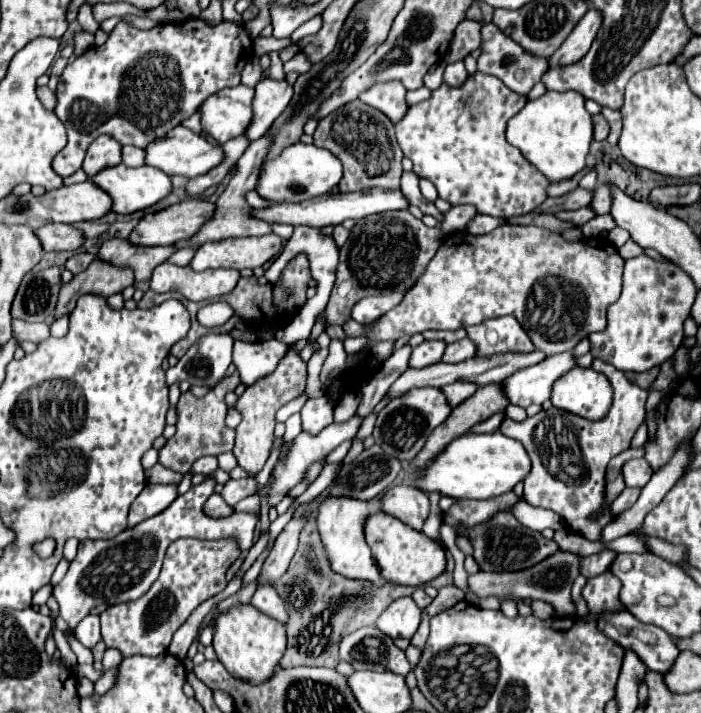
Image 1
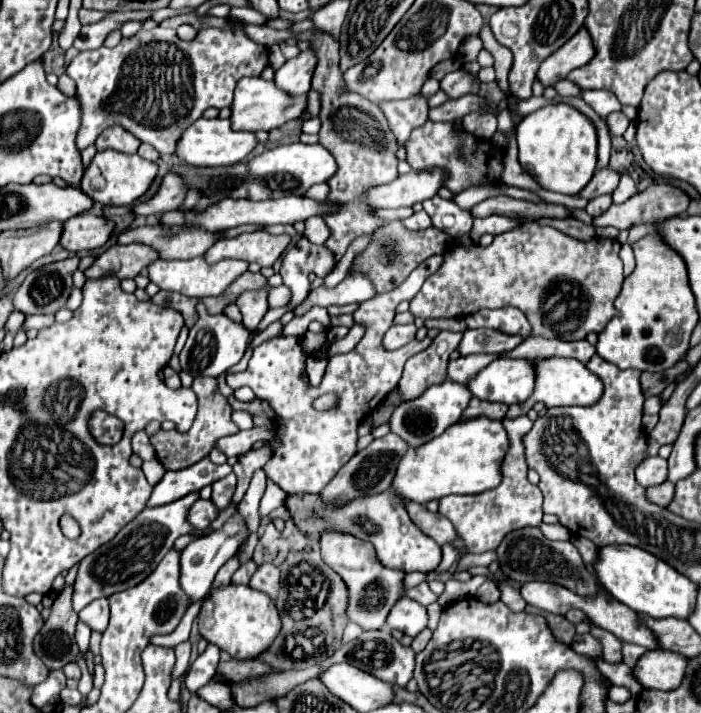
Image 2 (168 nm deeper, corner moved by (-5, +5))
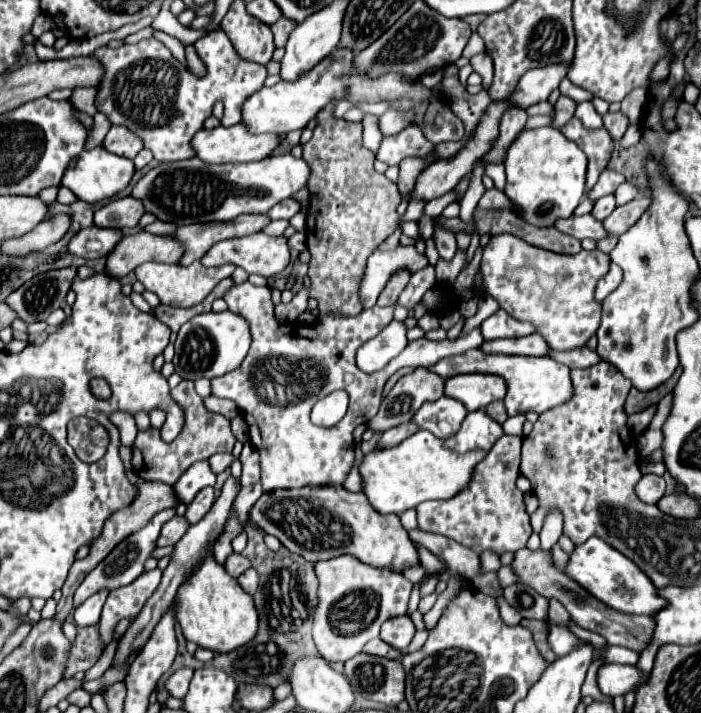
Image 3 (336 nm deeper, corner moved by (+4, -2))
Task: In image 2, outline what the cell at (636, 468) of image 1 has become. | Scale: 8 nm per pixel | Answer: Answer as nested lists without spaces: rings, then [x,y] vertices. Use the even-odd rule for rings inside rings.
[[[653,456],[653,458],[645,458],[637,468],[635,468],[635,476],[637,482],[641,486],[653,486],[653,484],[661,484],[667,480],[667,460]]]

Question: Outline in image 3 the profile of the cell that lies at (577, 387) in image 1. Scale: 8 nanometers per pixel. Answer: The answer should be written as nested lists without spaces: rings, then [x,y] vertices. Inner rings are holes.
[[[480,349],[466,351],[462,355],[454,355],[448,359],[442,359],[440,363],[428,367],[432,373],[448,379],[460,373],[492,373],[502,379],[506,379],[506,409],[508,415],[518,413],[544,413],[550,407],[562,405],[572,397],[572,381],[570,381],[570,369],[562,363],[552,361],[550,357],[518,357],[518,355],[492,355],[484,353]]]

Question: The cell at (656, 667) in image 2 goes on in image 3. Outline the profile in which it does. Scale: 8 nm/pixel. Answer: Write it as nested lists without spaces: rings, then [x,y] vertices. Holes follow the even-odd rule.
[[[604,663],[598,669],[598,689],[606,697],[616,697],[640,687],[640,671],[636,665],[612,665]]]

